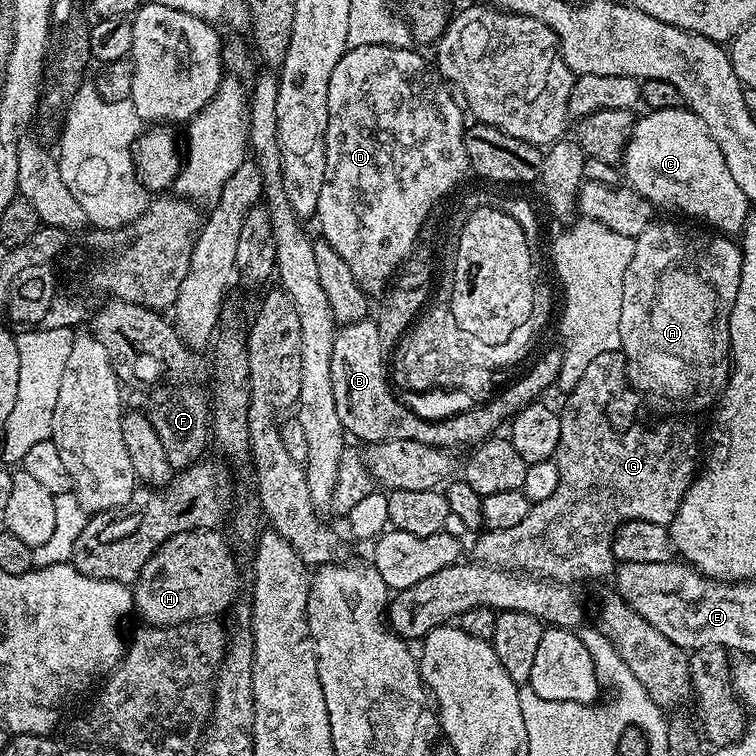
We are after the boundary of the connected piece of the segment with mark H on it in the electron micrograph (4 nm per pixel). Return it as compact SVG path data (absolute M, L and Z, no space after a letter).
M199 528L189 532L174 534L146 562L140 571L140 578L134 585L134 608L145 625L157 624L160 628L185 624L191 620L206 620L219 617L219 612L227 613L236 603L240 592L240 568L236 565L236 556L228 545L226 537L216 528Z

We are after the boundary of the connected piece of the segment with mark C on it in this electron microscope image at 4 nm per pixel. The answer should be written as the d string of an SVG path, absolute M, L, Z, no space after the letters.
M687 107L674 110L645 111L637 119L636 125L624 146L622 161L622 176L627 187L633 188L642 198L646 198L657 209L673 208L684 216L693 216L704 224L709 224L709 229L720 231L728 236L741 233L745 219L750 211L750 202L742 192L740 186L735 185L730 170L726 167L725 156L718 150L718 142L710 138L706 126L698 117L689 112Z

